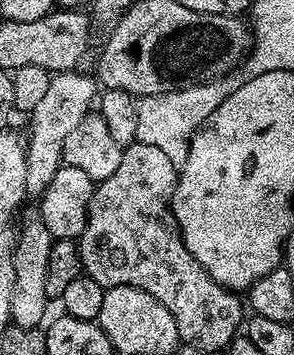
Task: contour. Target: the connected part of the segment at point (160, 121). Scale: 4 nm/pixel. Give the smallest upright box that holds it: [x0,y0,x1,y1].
[137,81,232,169]

